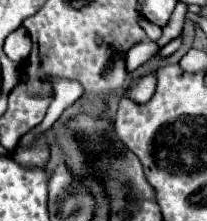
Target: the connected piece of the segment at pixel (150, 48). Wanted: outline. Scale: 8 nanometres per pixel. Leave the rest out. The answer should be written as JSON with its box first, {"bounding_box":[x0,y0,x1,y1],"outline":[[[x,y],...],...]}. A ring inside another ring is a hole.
{"bounding_box":[127,41,163,73],"outline":[[[145,41],[145,43],[139,43],[133,49],[129,49],[129,53],[127,53],[127,69],[129,69],[129,73],[133,73],[139,65],[143,65],[143,63],[151,61],[153,57],[157,57],[161,49],[163,47],[157,45],[155,41]]]}

